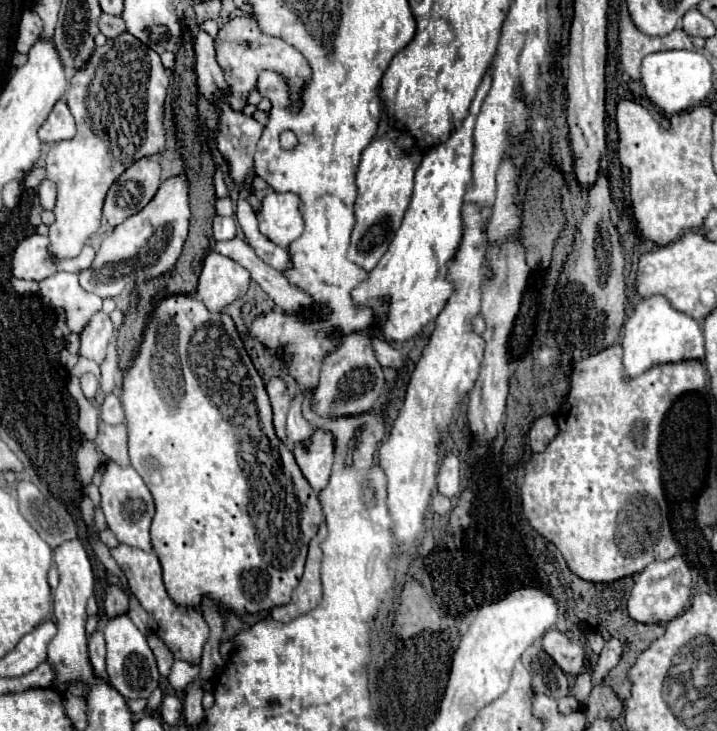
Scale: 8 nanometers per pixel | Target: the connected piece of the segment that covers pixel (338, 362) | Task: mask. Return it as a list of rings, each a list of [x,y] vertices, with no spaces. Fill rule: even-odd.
[[[365,330],[347,334],[339,348],[329,352],[323,358],[319,384],[311,394],[311,410],[321,418],[339,418],[339,416],[359,416],[371,412],[379,398],[383,396],[387,384],[383,376],[383,368],[375,358],[371,348],[371,336]]]

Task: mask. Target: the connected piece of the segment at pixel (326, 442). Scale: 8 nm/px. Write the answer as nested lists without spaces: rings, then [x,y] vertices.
[[[317,430],[313,434],[311,446],[307,450],[303,450],[303,446],[299,446],[299,450],[295,450],[295,460],[297,460],[303,476],[307,478],[311,488],[317,492],[327,486],[329,476],[331,476],[331,468],[335,462],[333,442],[335,442],[335,438],[331,432]]]

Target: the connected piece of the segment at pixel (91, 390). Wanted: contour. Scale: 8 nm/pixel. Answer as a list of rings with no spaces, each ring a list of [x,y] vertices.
[[[85,374],[81,376],[81,390],[89,400],[95,400],[95,394],[99,390],[99,380],[95,374]]]

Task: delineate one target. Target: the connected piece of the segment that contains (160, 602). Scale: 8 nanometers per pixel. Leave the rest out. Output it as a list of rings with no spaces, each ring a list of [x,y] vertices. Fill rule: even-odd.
[[[119,544],[117,548],[111,550],[111,556],[117,560],[117,564],[123,568],[129,586],[133,594],[139,598],[141,606],[149,612],[151,616],[151,630],[165,642],[165,646],[171,650],[175,660],[187,660],[187,662],[199,662],[203,646],[209,638],[207,622],[203,622],[203,616],[189,606],[179,606],[171,604],[171,596],[165,590],[163,576],[161,576],[161,564],[155,552],[143,552],[133,546]]]

